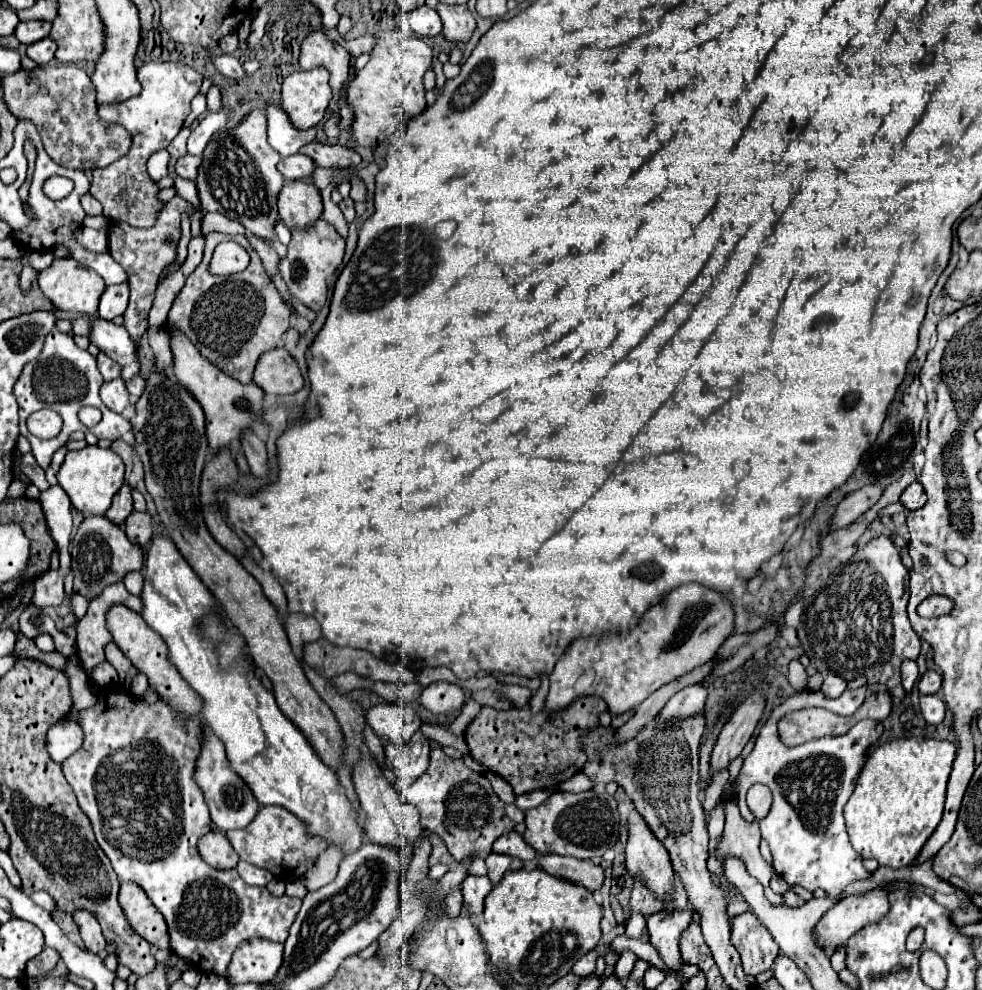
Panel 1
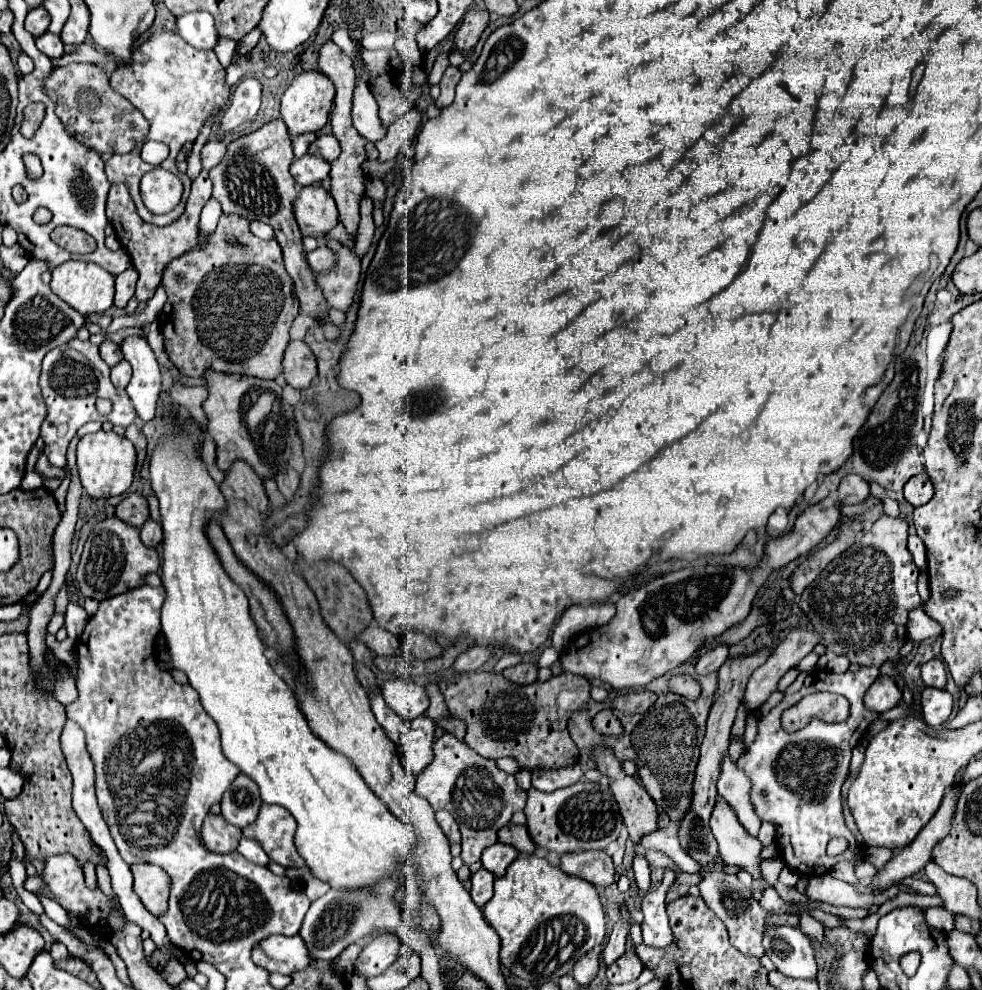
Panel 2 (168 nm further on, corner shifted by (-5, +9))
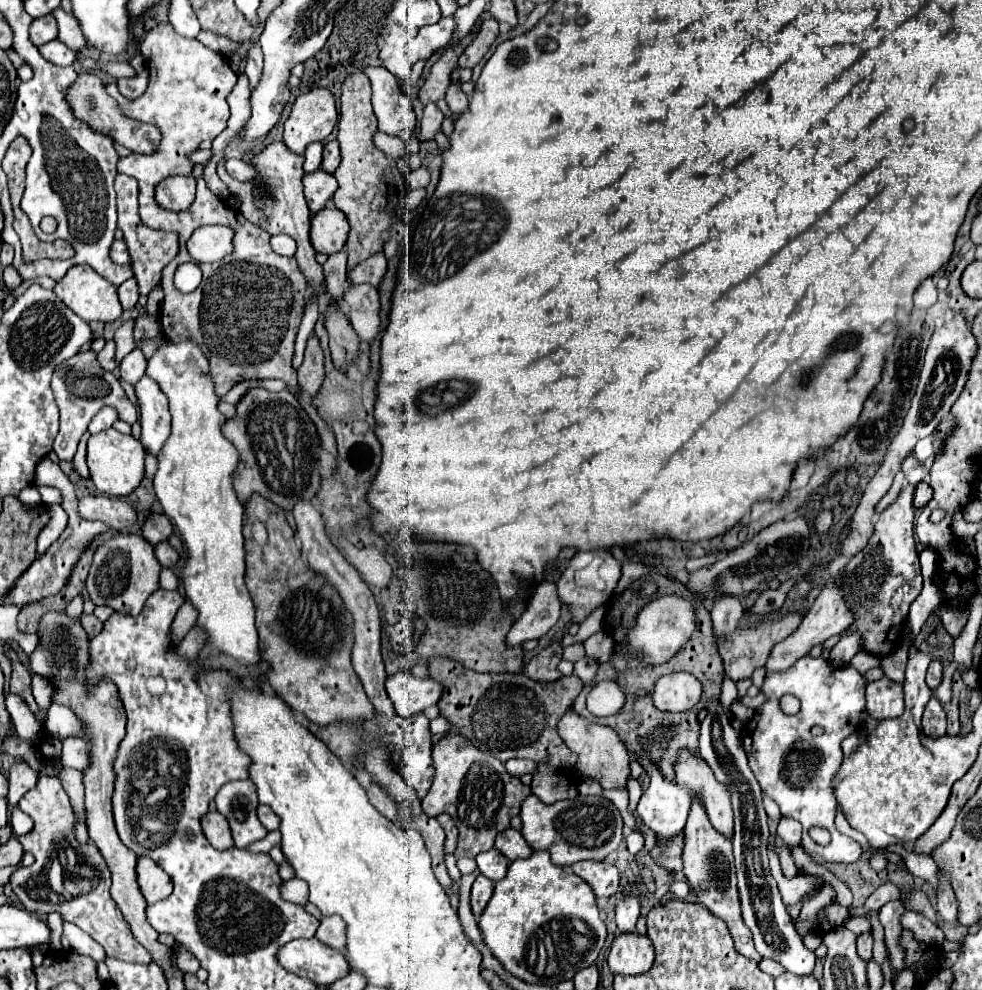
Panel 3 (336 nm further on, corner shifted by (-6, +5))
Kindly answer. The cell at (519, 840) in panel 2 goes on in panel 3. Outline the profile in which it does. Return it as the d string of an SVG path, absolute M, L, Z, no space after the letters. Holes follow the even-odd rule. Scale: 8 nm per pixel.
M506 829L502 833L498 833L496 837L496 845L494 845L500 853L504 853L510 861L516 861L516 859L526 859L532 855L532 849L530 845L526 843L526 839L522 837L520 831L516 829Z

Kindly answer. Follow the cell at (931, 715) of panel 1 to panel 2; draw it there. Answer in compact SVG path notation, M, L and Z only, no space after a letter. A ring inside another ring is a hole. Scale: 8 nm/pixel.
M925 687L921 695L921 705L923 705L923 717L929 727L939 727L943 725L949 715L951 715L951 695L941 689Z

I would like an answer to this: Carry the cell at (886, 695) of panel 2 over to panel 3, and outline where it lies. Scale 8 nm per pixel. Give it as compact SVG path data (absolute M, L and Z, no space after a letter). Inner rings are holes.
M888 677L868 683L866 687L866 711L870 717L882 721L898 717L904 711L904 693L902 685L894 683Z

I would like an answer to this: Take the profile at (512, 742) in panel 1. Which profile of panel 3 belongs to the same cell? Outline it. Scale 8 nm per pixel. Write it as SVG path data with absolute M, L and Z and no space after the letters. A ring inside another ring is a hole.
M432 657L428 669L430 675L442 685L442 697L438 701L440 715L448 719L454 727L458 727L460 733L474 743L474 747L482 749L484 753L494 753L494 757L498 757L502 763L506 763L512 757L528 757L536 763L546 763L556 769L576 765L576 753L568 749L568 745L562 741L562 737L556 731L556 725L560 717L572 707L574 699L580 695L584 687L578 675L560 677L552 683L538 683L520 673L476 673L446 657Z

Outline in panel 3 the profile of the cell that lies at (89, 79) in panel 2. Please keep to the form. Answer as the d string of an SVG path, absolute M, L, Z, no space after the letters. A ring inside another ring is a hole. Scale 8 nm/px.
M94 73L78 75L78 81L70 87L70 91L66 89L66 103L70 105L70 109L74 109L74 117L80 117L80 121L86 121L90 129L98 129L98 133L108 133L114 143L130 151L152 153L160 143L160 131L150 123L140 123L126 117L122 109L118 109L118 103L114 103L112 97L106 93L102 79Z

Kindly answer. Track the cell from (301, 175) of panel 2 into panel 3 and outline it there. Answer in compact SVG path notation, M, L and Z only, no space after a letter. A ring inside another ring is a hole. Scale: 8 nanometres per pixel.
M316 169L314 173L306 173L302 183L304 183L304 197L306 197L310 213L320 211L338 189L336 177L322 169Z

